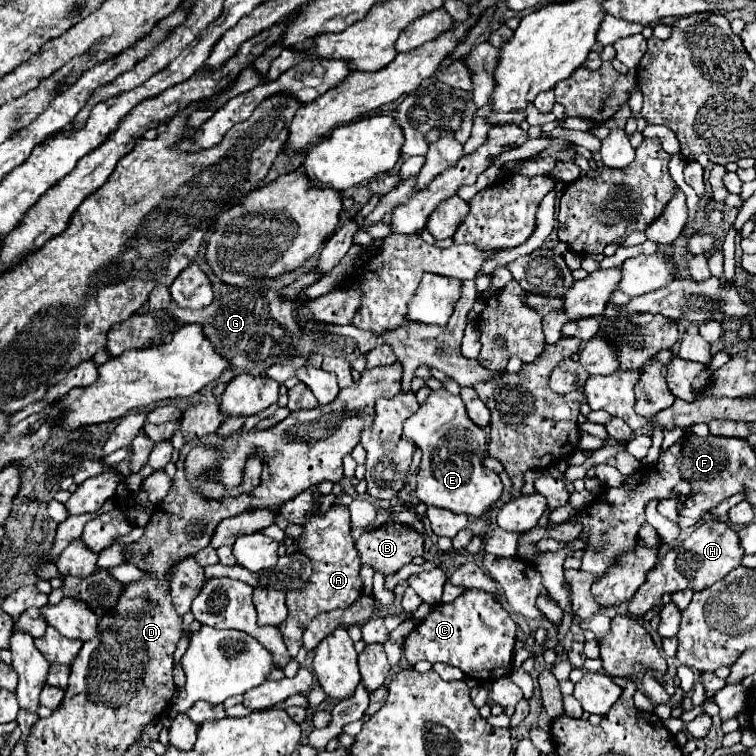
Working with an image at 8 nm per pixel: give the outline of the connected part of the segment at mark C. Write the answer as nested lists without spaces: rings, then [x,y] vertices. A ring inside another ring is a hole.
[[[467,589],[451,603],[439,603],[433,611],[407,635],[405,657],[409,665],[421,659],[431,663],[447,663],[459,667],[467,677],[477,681],[493,681],[507,675],[515,647],[517,625],[501,603],[483,589]]]

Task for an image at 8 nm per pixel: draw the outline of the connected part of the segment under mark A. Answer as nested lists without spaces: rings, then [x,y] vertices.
[[[331,507],[323,515],[313,515],[303,529],[303,535],[297,539],[301,553],[305,553],[311,563],[313,563],[313,575],[309,583],[303,589],[287,593],[287,607],[289,607],[289,617],[279,625],[283,633],[285,647],[289,649],[289,655],[295,657],[299,647],[301,647],[301,637],[313,621],[323,611],[331,609],[345,609],[353,601],[361,597],[363,583],[359,577],[361,561],[359,553],[355,549],[355,543],[351,539],[351,523],[349,523],[349,507]]]

